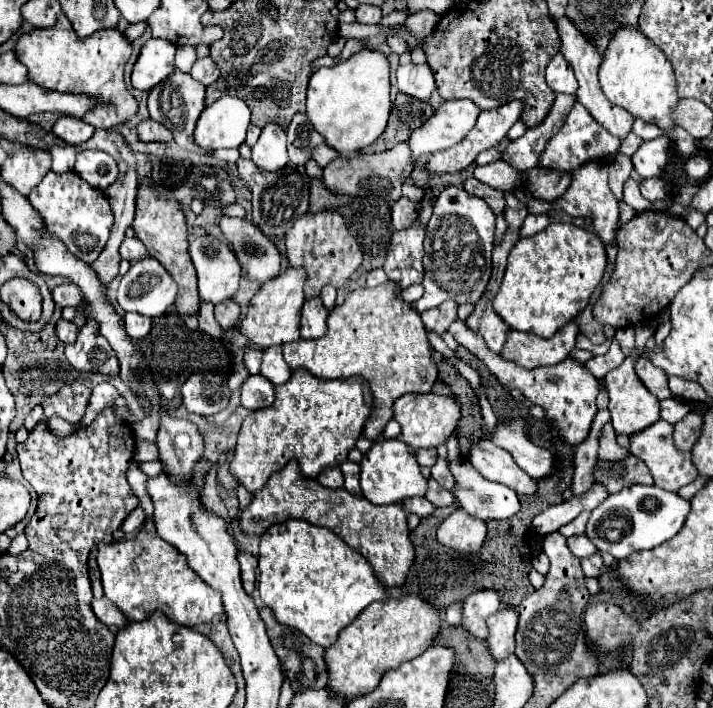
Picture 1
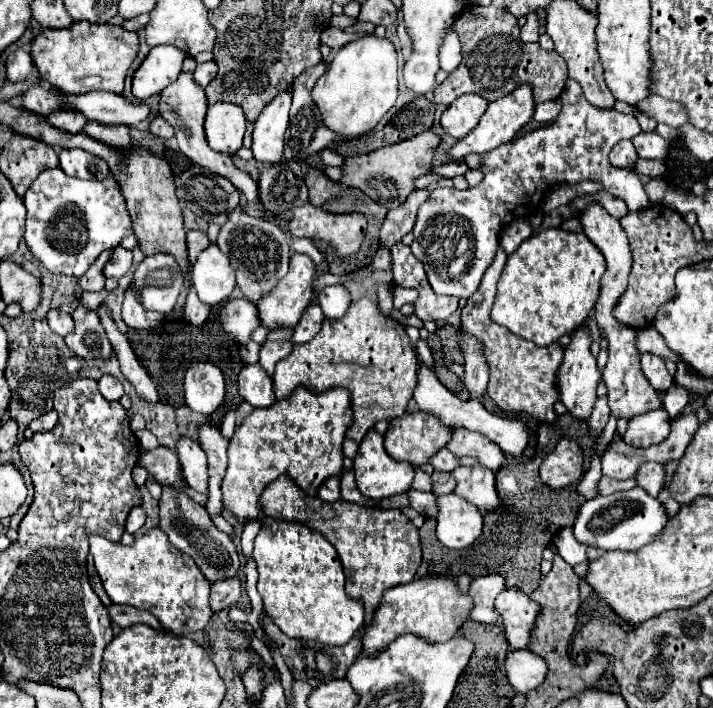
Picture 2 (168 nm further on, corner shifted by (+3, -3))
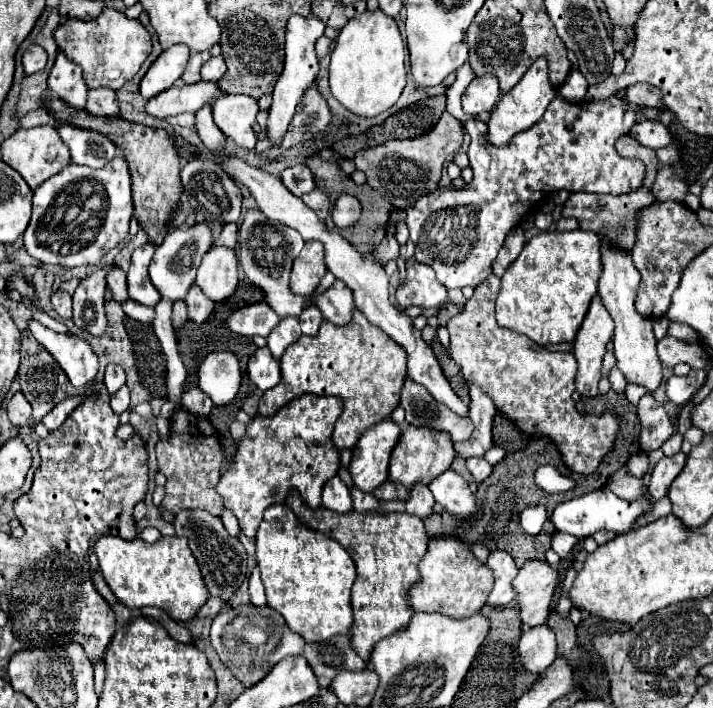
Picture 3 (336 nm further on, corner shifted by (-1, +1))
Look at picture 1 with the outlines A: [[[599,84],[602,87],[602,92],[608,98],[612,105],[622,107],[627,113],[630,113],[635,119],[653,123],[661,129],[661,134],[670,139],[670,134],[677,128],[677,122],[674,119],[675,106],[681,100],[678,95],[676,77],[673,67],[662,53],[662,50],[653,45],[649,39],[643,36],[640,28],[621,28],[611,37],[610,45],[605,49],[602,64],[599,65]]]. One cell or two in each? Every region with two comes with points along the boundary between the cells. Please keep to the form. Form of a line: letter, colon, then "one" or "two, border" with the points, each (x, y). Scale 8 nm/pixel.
A: one

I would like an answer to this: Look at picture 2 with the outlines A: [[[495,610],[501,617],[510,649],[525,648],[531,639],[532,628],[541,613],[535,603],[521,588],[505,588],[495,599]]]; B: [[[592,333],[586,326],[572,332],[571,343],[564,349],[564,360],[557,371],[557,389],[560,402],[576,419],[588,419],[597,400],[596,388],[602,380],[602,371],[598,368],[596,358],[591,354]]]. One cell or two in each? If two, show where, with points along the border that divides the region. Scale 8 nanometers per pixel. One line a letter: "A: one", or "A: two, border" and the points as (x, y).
A: one
B: one

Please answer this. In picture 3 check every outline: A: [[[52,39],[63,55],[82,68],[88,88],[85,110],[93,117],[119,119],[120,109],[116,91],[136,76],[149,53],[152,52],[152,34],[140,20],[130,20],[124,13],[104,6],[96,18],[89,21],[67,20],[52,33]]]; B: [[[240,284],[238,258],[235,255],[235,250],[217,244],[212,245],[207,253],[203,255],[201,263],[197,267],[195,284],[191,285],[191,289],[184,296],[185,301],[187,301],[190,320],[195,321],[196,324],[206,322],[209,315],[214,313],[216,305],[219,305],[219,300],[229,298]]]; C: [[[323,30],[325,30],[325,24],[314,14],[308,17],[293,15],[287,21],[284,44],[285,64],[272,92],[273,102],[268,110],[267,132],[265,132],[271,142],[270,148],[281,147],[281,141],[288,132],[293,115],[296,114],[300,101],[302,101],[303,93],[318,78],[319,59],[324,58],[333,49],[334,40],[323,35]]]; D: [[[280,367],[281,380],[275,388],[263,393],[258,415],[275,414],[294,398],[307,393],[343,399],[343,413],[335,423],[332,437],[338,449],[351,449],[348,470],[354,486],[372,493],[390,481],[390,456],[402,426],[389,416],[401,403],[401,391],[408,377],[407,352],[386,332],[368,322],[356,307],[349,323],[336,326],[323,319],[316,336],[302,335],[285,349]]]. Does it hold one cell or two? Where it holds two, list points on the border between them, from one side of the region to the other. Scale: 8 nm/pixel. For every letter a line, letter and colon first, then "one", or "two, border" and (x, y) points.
A: two, border (88, 89), (102, 86), (115, 91)
B: two, border (195, 283), (205, 294), (215, 305)
C: two, border (324, 35), (315, 42), (315, 52), (318, 59)
D: two, border (388, 417), (373, 423), (358, 438), (352, 449)

